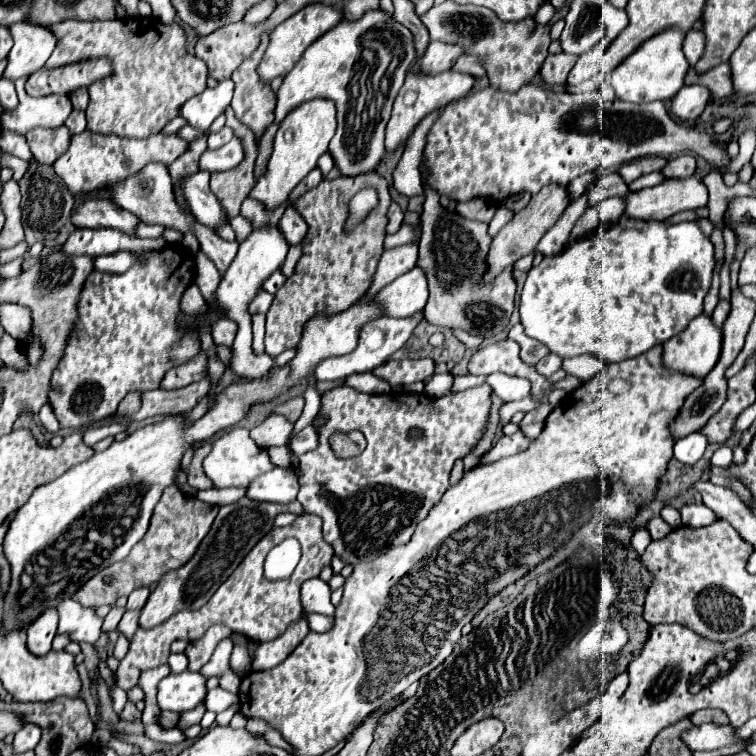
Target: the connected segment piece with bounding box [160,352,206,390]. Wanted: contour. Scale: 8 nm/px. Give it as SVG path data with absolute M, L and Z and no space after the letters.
M200 352L198 358L194 358L192 362L186 362L178 368L172 368L168 370L168 374L164 376L160 388L162 390L178 390L178 388L184 388L192 382L198 382L206 376L206 354Z

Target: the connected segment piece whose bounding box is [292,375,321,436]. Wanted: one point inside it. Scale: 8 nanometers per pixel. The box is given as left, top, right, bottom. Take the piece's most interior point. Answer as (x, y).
(312, 397)

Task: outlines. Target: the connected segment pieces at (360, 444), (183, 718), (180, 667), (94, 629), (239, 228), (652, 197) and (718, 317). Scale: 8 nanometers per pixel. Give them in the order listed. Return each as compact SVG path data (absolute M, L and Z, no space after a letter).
M352 432L352 438L344 438L344 436L332 436L332 450L336 452L336 456L340 458L350 458L360 454L366 448L366 440L360 432Z
M203 700L194 710L180 714L180 724L178 724L178 728L188 728L188 726L192 726L192 724L198 724L198 722L202 720L204 712L206 712L206 706Z
M170 654L170 660L168 660L168 666L174 674L178 672L184 672L188 668L188 660L182 656L182 654Z
M64 600L58 608L60 626L58 634L68 634L72 642L90 642L94 644L100 638L102 618L96 616L96 610L84 608L74 600Z
M236 216L236 220L230 220L230 226L232 226L232 230L236 232L236 240L238 240L238 242L244 242L244 240L248 238L248 234L252 232L252 224L250 224L250 220L244 218L244 216Z
M696 178L664 180L658 186L630 192L626 196L626 214L640 220L666 220L684 210L698 210L708 204L708 190Z
M720 300L718 302L718 306L716 306L714 314L712 314L712 320L714 320L716 326L722 326L724 324L724 320L728 316L728 308L730 308L730 302L728 300Z

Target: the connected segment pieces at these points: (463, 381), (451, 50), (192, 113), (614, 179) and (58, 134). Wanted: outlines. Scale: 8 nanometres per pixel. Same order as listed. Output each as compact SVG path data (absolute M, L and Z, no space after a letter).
M466 374L466 376L456 376L454 378L454 384L452 388L448 390L448 394L456 394L456 392L462 392L462 390L468 390L472 386L478 386L486 380L486 376L472 376L472 374Z
M430 42L424 60L420 60L420 68L424 68L424 72L428 74L440 74L450 70L462 54L464 54L464 48L458 44Z
M232 80L218 82L216 88L206 88L202 96L196 96L196 98L188 100L188 104L184 104L184 108L180 110L180 114L182 114L182 116L188 120L188 124L192 124L194 128L208 130L210 124L212 124L220 114L224 114L226 108L230 106L232 92L234 92Z
M612 172L612 174L602 174L596 178L594 186L588 188L586 196L588 196L588 206L596 206L598 202L612 198L612 196L626 196L628 194L628 184L620 178L620 174Z
M66 126L60 128L32 128L24 134L34 158L40 164L54 164L70 146L70 132Z

